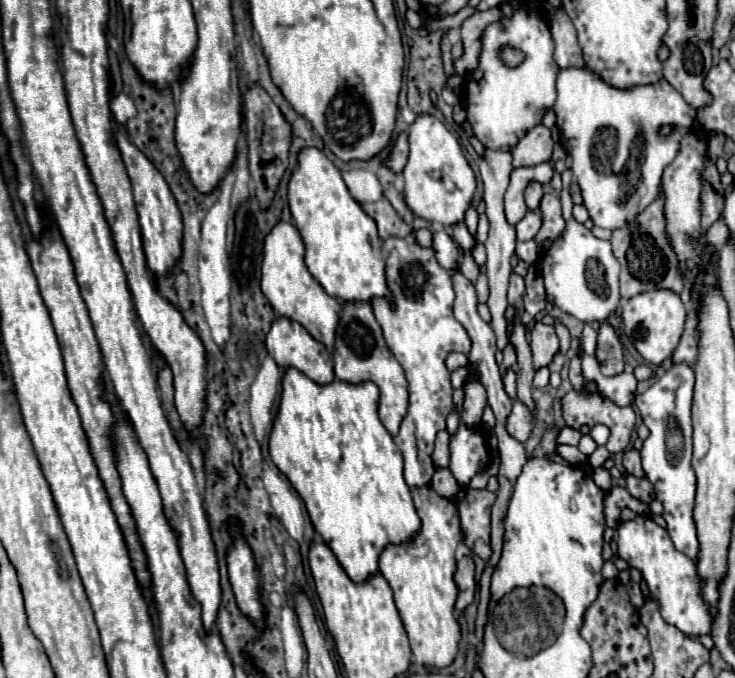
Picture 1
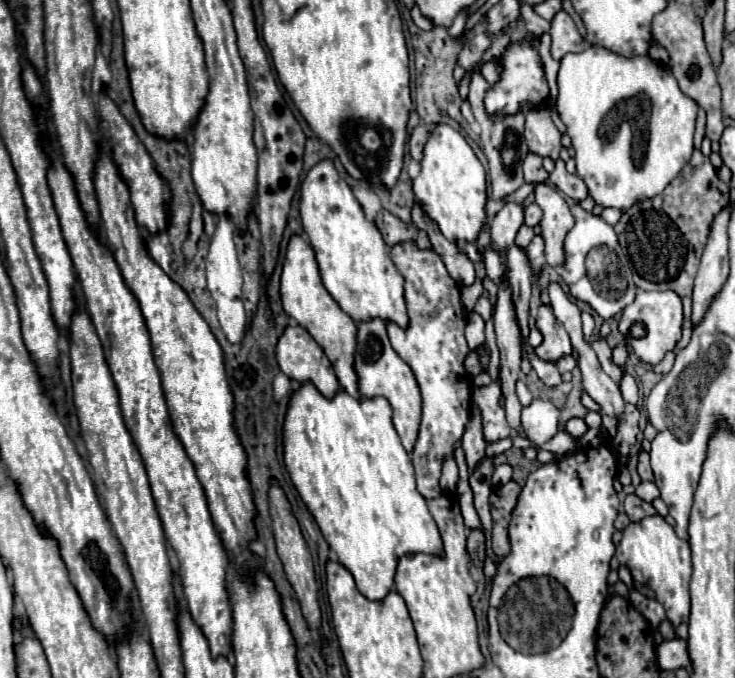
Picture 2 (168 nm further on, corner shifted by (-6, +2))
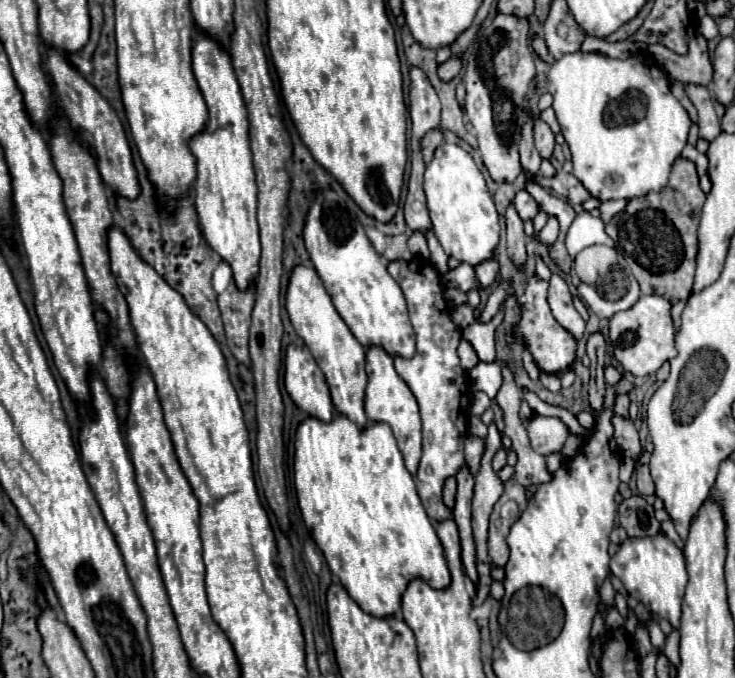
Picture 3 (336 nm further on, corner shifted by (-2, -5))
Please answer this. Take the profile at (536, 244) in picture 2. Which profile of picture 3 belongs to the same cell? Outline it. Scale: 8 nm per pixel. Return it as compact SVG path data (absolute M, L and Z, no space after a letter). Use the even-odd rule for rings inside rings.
M553 216L553 218L545 224L545 228L539 232L539 240L545 242L545 244L553 244L553 242L557 240L557 236L559 236L559 222L557 222L557 218Z

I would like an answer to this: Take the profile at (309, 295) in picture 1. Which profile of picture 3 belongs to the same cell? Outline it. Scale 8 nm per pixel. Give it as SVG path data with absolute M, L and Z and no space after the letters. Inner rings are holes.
M297 266L293 270L289 278L289 288L287 288L287 312L295 332L307 344L307 348L311 350L311 354L315 356L319 368L327 378L335 410L347 416L351 422L357 424L357 428L363 430L369 424L363 410L363 398L365 398L365 386L367 386L365 348L357 342L357 338L351 334L347 324L335 310L331 296L327 294L321 278L311 266Z

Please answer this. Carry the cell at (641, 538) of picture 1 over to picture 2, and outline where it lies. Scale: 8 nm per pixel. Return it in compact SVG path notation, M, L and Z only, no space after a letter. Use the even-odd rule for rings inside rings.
M645 517L637 523L631 523L623 531L623 539L617 545L617 559L621 565L627 565L633 579L651 587L665 607L667 619L679 627L681 623L689 621L691 613L691 599L689 599L689 581L691 581L691 549L689 543L679 539L673 527L661 517Z

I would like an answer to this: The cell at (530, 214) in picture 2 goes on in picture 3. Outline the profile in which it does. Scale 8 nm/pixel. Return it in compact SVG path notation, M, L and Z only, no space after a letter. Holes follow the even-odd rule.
M519 190L513 198L513 204L523 220L531 220L535 212L539 212L539 204L533 200L533 196L527 190Z

